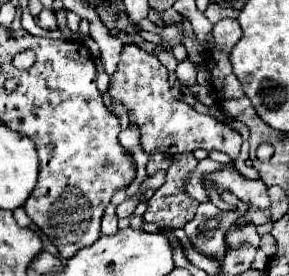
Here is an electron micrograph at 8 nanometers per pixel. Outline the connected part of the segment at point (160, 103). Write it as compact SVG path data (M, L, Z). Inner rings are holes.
M125 46L121 50L117 72L111 76L111 98L123 102L131 112L131 122L139 126L141 146L147 154L163 153L173 156L193 152L197 148L221 150L233 158L239 154L243 142L241 134L225 122L215 120L211 114L199 114L193 110L193 106L175 100L169 88L165 66L157 60L157 56L137 46Z

